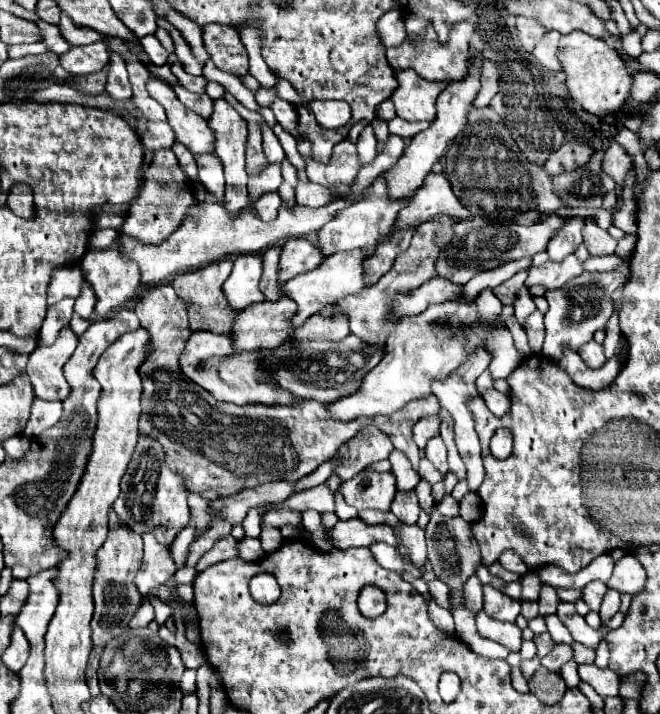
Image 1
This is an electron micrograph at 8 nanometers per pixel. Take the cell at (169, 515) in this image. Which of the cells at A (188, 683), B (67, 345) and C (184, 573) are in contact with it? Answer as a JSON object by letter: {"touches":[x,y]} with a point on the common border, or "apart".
{"A":"apart","B":"apart","C":"apart"}

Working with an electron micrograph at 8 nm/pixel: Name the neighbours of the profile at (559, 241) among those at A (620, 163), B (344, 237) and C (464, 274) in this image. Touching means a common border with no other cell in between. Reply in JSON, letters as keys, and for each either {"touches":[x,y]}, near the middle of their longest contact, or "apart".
{"A":"apart","B":"apart","C":{"touches":[554,233]}}

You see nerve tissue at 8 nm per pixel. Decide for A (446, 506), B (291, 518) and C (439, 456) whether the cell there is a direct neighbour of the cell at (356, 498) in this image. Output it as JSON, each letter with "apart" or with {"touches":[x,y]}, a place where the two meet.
{"A":"apart","B":"apart","C":"apart"}

